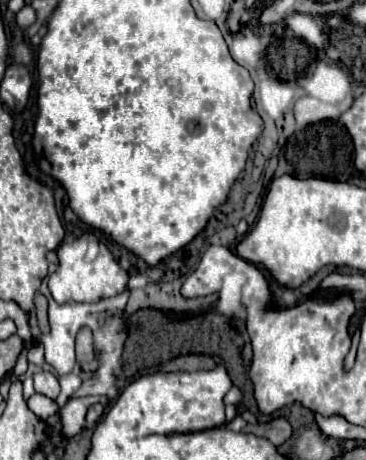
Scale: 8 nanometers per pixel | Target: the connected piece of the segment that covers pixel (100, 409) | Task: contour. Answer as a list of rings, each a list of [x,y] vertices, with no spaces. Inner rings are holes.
[[[100,403],[91,406],[86,415],[86,422],[88,423],[86,424],[87,427],[90,427],[90,422],[91,428],[95,427],[99,422],[99,420],[102,418],[104,411],[105,407]]]

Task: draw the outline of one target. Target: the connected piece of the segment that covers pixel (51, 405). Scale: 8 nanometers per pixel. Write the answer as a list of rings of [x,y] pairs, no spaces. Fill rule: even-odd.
[[[33,395],[29,401],[27,401],[27,405],[29,405],[29,409],[41,419],[41,421],[47,421],[51,415],[55,415],[57,413],[57,403],[55,401],[51,401],[51,399],[47,399],[47,397],[43,397],[43,395]]]

